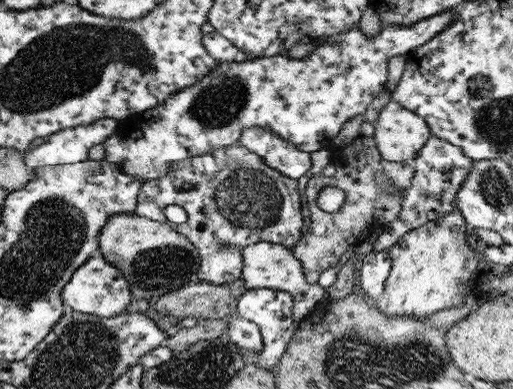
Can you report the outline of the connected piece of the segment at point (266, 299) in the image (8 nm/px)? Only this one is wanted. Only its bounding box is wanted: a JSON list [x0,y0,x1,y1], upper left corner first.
[235,289,297,371]

